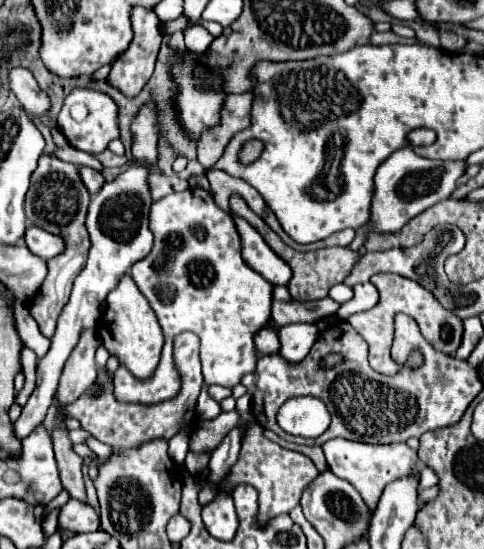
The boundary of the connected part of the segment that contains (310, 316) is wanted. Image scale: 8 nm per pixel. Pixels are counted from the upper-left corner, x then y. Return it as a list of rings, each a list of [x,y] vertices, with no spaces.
[[[273,287],[271,320],[277,325],[290,323],[312,323],[335,315],[339,303],[335,303],[329,296],[321,301],[297,303],[291,299],[287,287]]]

